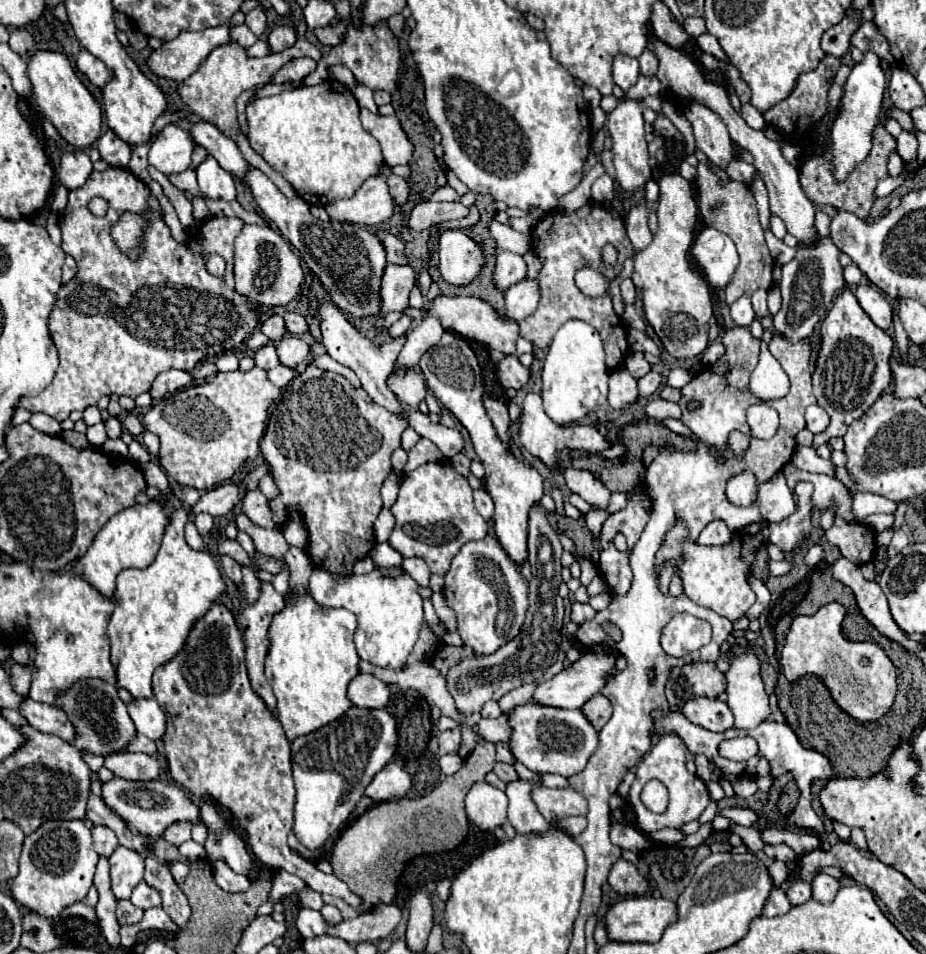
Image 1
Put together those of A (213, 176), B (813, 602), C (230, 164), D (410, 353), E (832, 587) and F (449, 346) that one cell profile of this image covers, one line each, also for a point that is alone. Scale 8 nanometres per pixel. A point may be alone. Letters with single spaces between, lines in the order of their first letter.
A
B E
C
D
F

